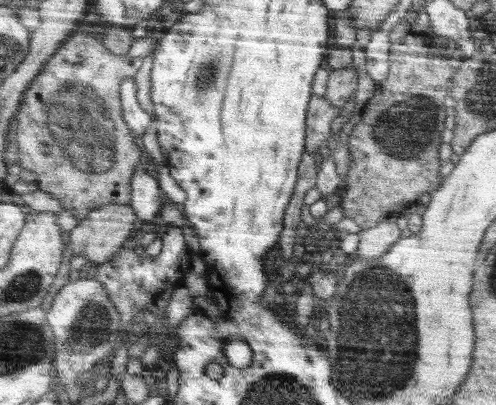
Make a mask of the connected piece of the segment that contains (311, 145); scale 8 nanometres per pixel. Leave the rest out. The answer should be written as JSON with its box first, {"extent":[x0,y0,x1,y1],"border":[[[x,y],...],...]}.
{"extent":[306,94,340,154],"border":[[[312,94],[306,114],[306,150],[316,154],[320,146],[333,139],[331,122],[339,116],[340,109],[324,100],[324,97]]]}

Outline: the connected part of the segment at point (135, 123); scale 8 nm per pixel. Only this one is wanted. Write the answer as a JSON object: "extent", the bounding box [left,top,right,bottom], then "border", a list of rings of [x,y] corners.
{"extent":[122,78,156,135],"border":[[[136,78],[124,80],[122,96],[124,114],[128,125],[132,127],[135,134],[146,135],[146,130],[150,128],[153,122],[156,122],[156,119],[152,118],[152,114],[148,114],[142,108],[142,104],[138,100],[138,82],[136,82]]]}

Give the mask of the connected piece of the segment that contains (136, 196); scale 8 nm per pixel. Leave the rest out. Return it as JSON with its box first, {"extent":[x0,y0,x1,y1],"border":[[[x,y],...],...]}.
{"extent":[131,166,166,222],"border":[[[144,166],[139,167],[133,179],[131,205],[138,210],[140,219],[144,222],[154,220],[166,205],[162,198],[164,198],[164,192],[160,180],[150,176]]]}

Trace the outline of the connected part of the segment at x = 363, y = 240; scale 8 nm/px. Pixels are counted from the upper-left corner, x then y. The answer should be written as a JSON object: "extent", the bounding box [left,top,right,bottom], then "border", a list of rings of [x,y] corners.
{"extent":[353,221,400,258],"border":[[[380,221],[375,227],[361,230],[358,248],[353,257],[378,258],[400,240],[400,228],[395,222]]]}

